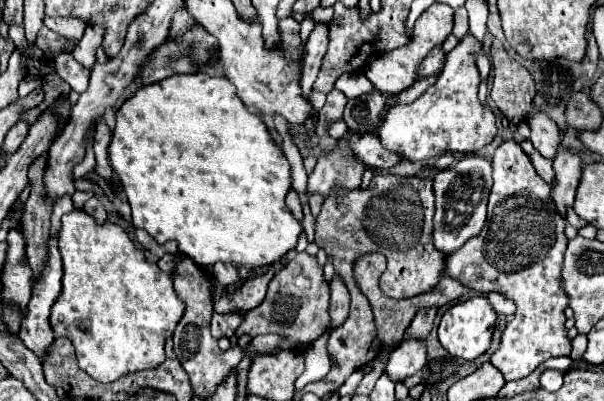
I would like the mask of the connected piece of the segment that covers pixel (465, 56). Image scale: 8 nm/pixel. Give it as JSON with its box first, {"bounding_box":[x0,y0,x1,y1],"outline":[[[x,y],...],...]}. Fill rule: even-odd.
{"bounding_box":[379,33,495,161],"outline":[[[467,33],[447,55],[445,67],[433,87],[429,87],[417,101],[409,105],[395,105],[387,109],[379,127],[379,139],[385,149],[397,151],[407,161],[423,161],[441,157],[445,153],[469,155],[485,147],[495,137],[495,115],[477,99],[481,79],[475,55],[481,47],[483,45],[475,41],[471,33]]]}

